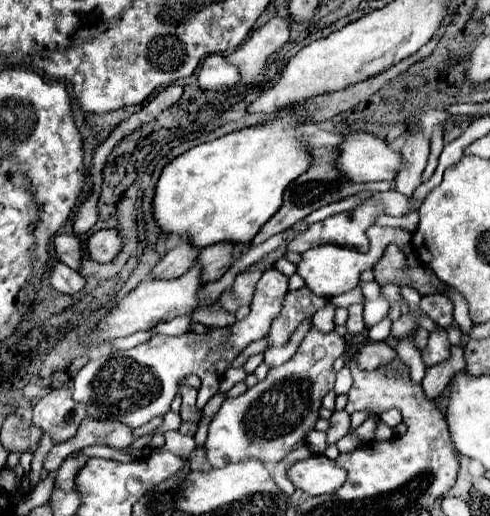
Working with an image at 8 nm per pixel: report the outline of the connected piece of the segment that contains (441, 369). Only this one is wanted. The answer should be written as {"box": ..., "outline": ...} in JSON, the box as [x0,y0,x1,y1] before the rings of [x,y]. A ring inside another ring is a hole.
{"box":[422,345,466,399],"outline":[[[456,345],[450,349],[452,357],[432,369],[426,369],[426,377],[422,379],[422,389],[428,399],[438,399],[444,389],[448,387],[450,379],[454,373],[466,369],[466,359],[464,359],[464,345]]]}

